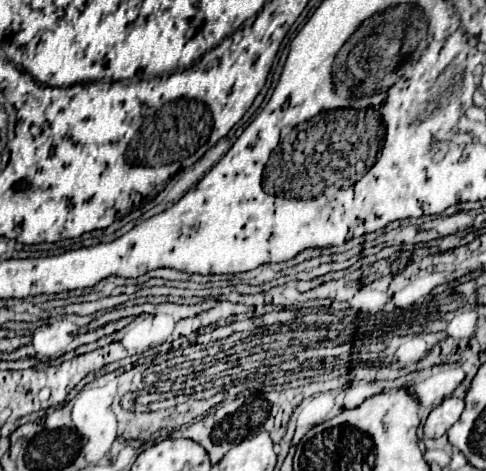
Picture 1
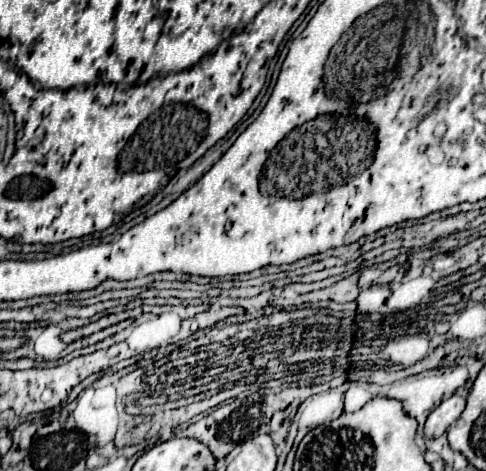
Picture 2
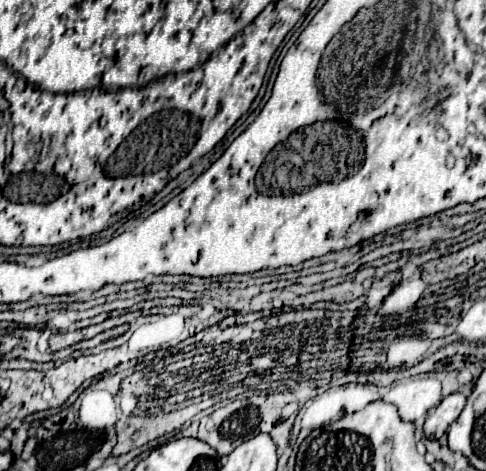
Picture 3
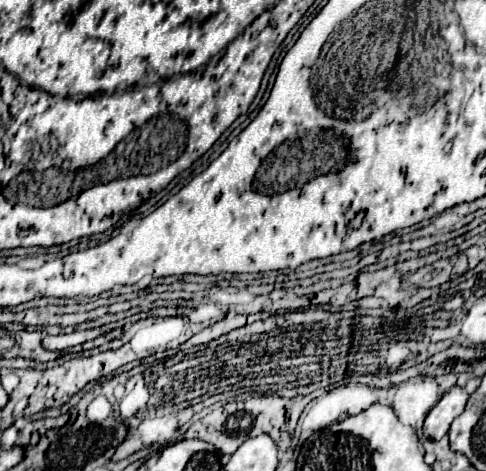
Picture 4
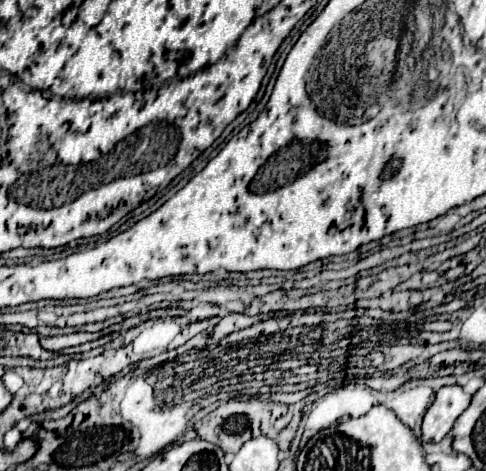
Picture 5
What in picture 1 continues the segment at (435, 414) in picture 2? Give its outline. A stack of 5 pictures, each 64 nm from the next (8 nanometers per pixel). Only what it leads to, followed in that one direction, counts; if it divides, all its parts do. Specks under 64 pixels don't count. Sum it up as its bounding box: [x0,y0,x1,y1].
[424,396,464,438]

